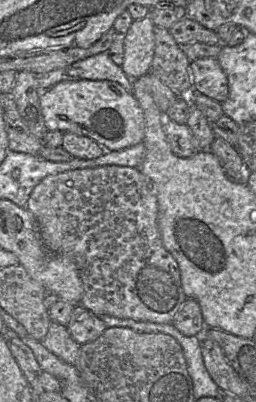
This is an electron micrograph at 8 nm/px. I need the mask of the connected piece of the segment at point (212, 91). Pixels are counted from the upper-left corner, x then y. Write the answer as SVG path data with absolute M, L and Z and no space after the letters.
M208 57L190 63L193 91L222 103L228 98L228 79L217 58Z

